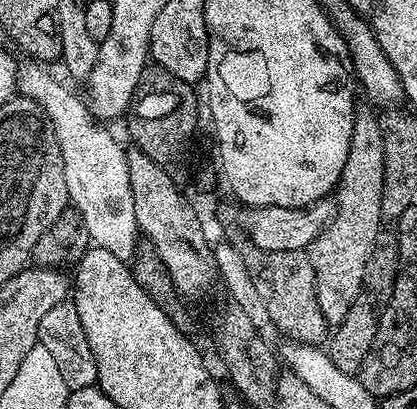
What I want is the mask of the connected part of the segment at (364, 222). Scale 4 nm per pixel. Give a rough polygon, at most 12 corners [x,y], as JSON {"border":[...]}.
{"border":[[355,108],[335,219],[309,248],[331,325],[365,287],[384,222],[385,137]]}

